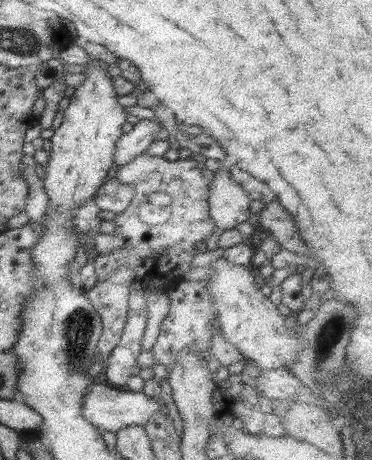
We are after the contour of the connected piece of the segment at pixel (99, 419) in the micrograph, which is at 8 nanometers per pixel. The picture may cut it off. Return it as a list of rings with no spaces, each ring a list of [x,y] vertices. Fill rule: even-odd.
[[[90,384],[86,386],[86,394],[82,399],[81,415],[88,424],[95,426],[101,432],[117,432],[130,425],[144,426],[148,420],[165,415],[166,411],[163,411],[159,404],[161,403],[143,393],[122,392],[104,384]]]

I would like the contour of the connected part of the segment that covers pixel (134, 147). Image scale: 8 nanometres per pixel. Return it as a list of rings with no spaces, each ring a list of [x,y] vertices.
[[[134,120],[129,133],[122,133],[117,141],[113,153],[113,166],[121,166],[133,160],[138,154],[144,153],[151,141],[155,139],[155,131],[161,129],[160,122],[156,120]]]

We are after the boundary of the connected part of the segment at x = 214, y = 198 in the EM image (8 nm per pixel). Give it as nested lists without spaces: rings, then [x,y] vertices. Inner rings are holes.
[[[226,164],[213,172],[208,192],[208,215],[217,228],[234,229],[236,224],[249,220],[250,199],[241,186],[231,180]]]

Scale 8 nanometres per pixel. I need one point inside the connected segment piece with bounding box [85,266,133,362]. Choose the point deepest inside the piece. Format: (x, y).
(109, 298)

